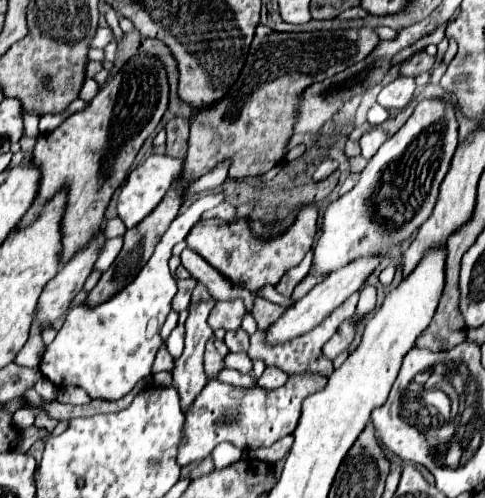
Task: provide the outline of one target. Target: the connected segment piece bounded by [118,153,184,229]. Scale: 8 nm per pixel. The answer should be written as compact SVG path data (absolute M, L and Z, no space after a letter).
M152 153L144 163L140 163L136 169L132 169L132 173L128 175L128 179L120 191L120 197L118 197L118 215L128 229L138 225L162 201L164 193L168 193L172 183L182 175L182 165L184 165L184 159L170 157L164 153L162 155Z

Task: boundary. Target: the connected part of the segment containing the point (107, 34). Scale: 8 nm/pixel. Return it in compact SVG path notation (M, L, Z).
M106 25L106 27L102 27L102 29L94 35L90 47L100 47L100 49L104 49L112 39L114 39L114 31L112 31L110 25Z

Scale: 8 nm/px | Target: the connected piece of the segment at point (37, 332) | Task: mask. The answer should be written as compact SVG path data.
M33 322L29 338L24 347L15 358L16 364L26 367L37 367L46 349L42 340L42 330L40 323Z

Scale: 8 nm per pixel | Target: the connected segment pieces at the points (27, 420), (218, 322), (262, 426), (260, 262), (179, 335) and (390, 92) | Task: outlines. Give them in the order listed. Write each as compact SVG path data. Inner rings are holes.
M18 409L14 415L12 415L12 421L18 429L24 429L24 427L30 427L34 425L34 413L28 411L28 409Z
M230 299L230 301L216 301L216 307L210 313L208 323L212 329L238 329L242 323L242 317L246 315L246 305L242 299Z
M314 373L290 375L286 385L282 385L282 389L272 391L262 389L256 383L250 389L244 389L220 383L216 379L208 381L208 385L202 389L202 393L196 397L194 405L186 413L184 421L186 441L180 445L178 465L184 467L188 463L202 461L222 441L228 441L242 451L248 451L258 447L270 447L278 439L292 435L298 425L298 417L302 415L302 401L322 391L326 387L326 381L328 381L326 377Z
M312 205L302 207L294 225L282 237L272 239L272 241L256 241L250 235L246 221L230 223L230 221L212 217L212 219L202 219L200 223L196 223L194 229L190 229L186 237L186 243L188 243L188 249L204 257L212 267L216 267L232 283L242 281L250 291L256 291L268 283L276 285L288 269L296 267L304 259L304 255L310 251L316 237L316 219L318 219L316 207Z
M176 325L174 331L168 335L166 339L166 347L168 351L174 355L174 359L178 359L182 355L182 345L184 345L184 325Z
M398 77L380 91L378 103L386 109L404 109L414 97L414 89L414 77Z

